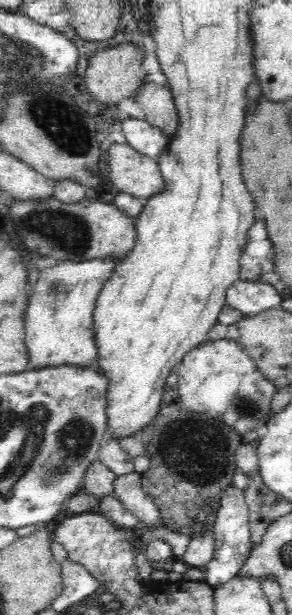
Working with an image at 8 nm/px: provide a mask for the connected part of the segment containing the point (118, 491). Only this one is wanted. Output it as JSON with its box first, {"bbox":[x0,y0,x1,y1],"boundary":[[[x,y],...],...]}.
{"bbox":[113,471,162,527],"boundary":[[[133,471],[115,475],[113,493],[113,496],[138,519],[139,523],[144,523],[147,527],[162,523],[157,506],[142,490],[140,473]]]}

